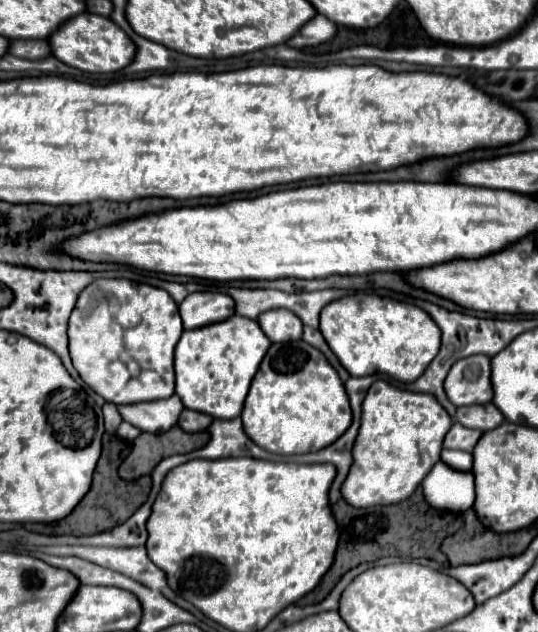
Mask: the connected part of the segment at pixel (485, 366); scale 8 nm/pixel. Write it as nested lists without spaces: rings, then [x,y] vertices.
[[[469,357],[457,361],[445,379],[445,393],[455,407],[463,405],[483,405],[493,397],[491,389],[491,359],[489,357]]]

